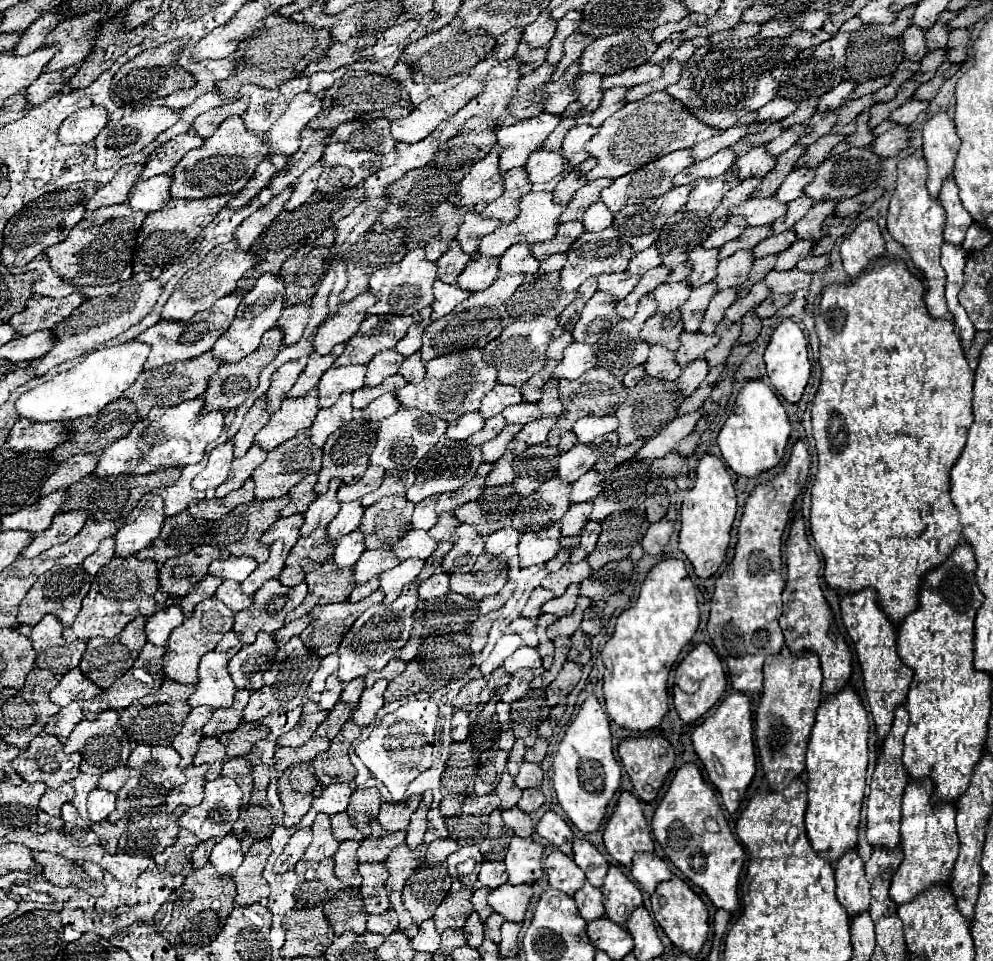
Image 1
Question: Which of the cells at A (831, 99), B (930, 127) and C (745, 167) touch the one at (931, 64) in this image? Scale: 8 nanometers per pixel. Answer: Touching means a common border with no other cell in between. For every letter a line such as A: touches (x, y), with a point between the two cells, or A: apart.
A: apart
B: apart
C: apart

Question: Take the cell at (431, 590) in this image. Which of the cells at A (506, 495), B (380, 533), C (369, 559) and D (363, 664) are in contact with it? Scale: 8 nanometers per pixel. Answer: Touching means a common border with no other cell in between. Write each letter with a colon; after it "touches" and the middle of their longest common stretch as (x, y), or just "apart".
A: apart
B: apart
C: apart
D: touches (416, 592)

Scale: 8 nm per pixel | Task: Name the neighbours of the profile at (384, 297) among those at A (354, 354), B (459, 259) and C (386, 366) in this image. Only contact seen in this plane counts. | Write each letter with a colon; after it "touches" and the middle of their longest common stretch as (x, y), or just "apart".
A: touches (391, 313)
B: touches (436, 270)
C: apart

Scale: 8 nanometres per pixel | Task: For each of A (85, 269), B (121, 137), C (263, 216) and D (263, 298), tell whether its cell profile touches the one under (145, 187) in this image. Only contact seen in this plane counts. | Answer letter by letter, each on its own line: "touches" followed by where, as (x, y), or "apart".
A: touches (134, 208)
B: apart
C: apart
D: apart

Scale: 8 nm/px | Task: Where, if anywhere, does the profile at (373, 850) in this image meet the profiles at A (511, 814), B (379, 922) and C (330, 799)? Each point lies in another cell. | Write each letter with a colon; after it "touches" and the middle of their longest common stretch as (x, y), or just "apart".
A: apart
B: apart
C: apart

